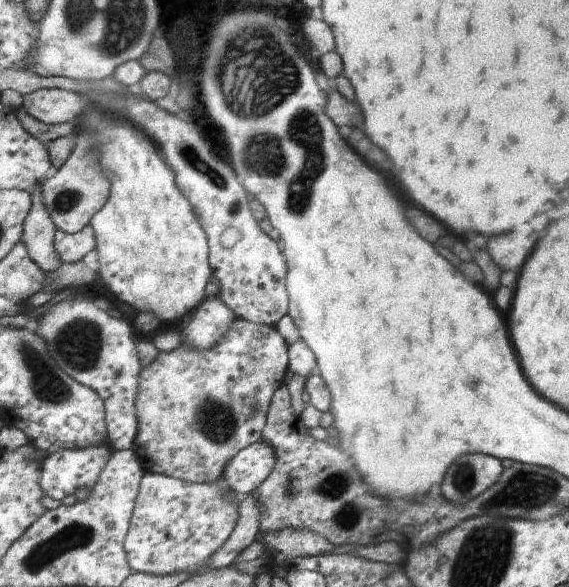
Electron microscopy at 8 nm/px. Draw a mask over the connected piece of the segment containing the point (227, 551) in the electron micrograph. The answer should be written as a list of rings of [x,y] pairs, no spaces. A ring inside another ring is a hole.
[[[252,494],[239,504],[239,519],[229,539],[206,561],[207,568],[231,566],[236,557],[253,543],[260,531],[260,507]]]

